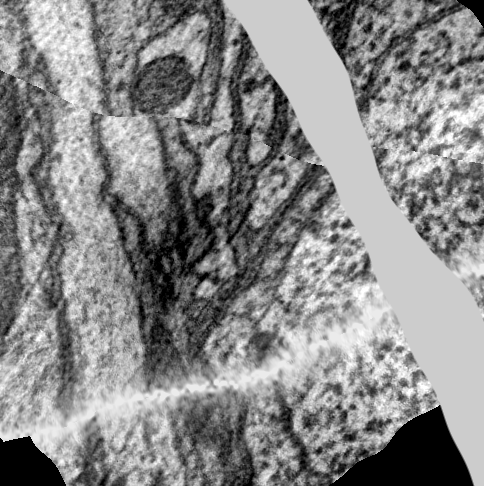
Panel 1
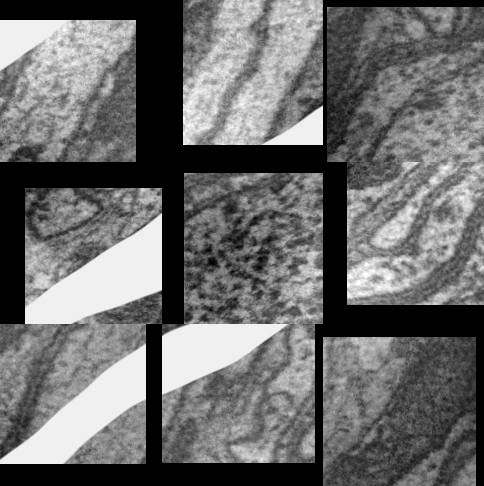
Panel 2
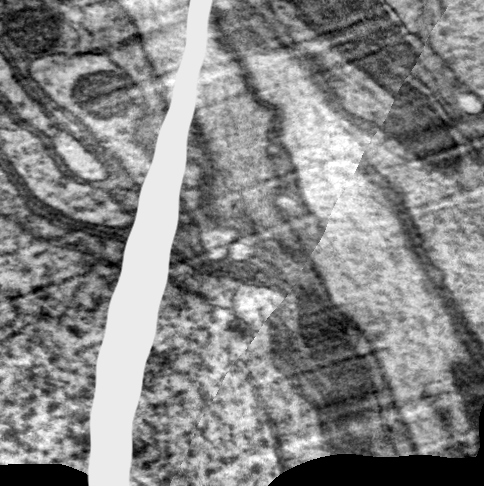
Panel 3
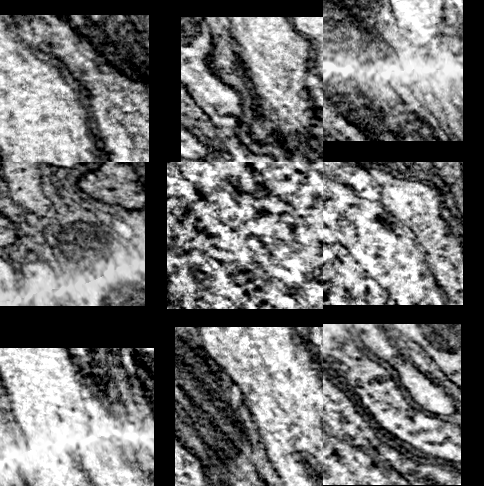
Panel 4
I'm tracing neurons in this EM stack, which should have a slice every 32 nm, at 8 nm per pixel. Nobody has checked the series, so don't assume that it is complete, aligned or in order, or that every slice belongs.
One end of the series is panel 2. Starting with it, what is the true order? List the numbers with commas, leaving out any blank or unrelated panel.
2, 1, 4, 3

